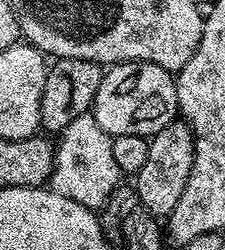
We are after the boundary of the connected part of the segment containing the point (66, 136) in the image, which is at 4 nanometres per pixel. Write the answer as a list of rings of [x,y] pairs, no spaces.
[[[89,112],[70,120],[66,128],[61,130],[55,143],[56,159],[50,179],[50,188],[58,196],[66,196],[70,200],[78,200],[86,208],[99,211],[100,206],[108,202],[108,197],[122,181],[118,164],[111,154],[112,135],[98,128],[98,120]]]

